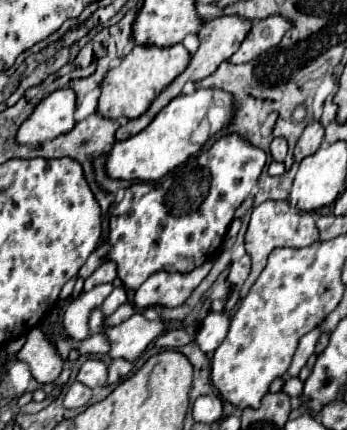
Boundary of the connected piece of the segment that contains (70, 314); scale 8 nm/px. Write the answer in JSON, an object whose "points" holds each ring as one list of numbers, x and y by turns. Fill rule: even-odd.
{"points":[[105,283,105,285,97,285,91,291,81,291,75,299,69,301,63,313,63,329,71,339,83,341,91,335,89,317,93,309,103,305,103,301,111,295,111,291,113,291,113,285]]}

